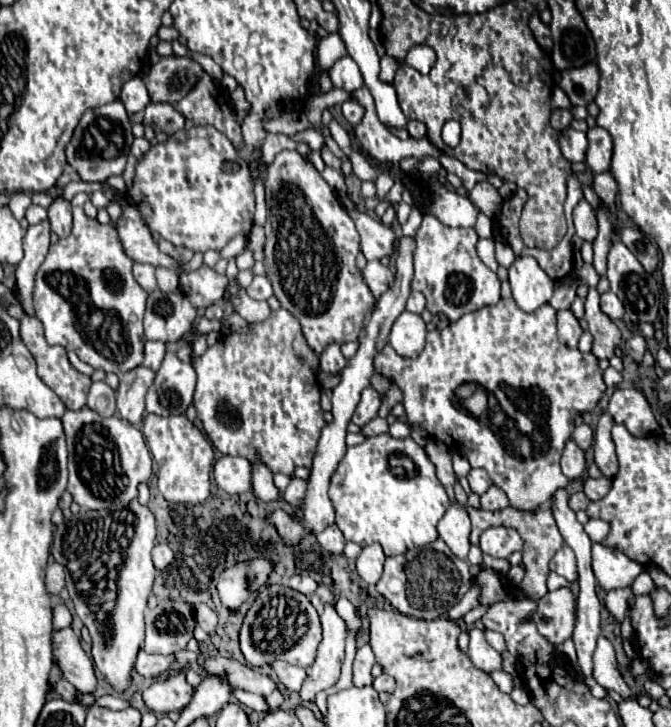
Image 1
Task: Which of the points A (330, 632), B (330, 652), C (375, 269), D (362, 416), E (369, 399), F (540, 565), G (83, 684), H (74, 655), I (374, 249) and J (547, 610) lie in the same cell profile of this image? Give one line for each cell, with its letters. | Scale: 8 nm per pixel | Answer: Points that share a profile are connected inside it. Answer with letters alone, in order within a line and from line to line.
A B
C
D E
F
G H
I
J

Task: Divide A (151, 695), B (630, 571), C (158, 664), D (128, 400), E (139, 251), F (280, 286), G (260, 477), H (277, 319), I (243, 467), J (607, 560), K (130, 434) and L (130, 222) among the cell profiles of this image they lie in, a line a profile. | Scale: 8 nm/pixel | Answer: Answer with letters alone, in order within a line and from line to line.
A
B J
C
D
E L
F
G
H
I
K

